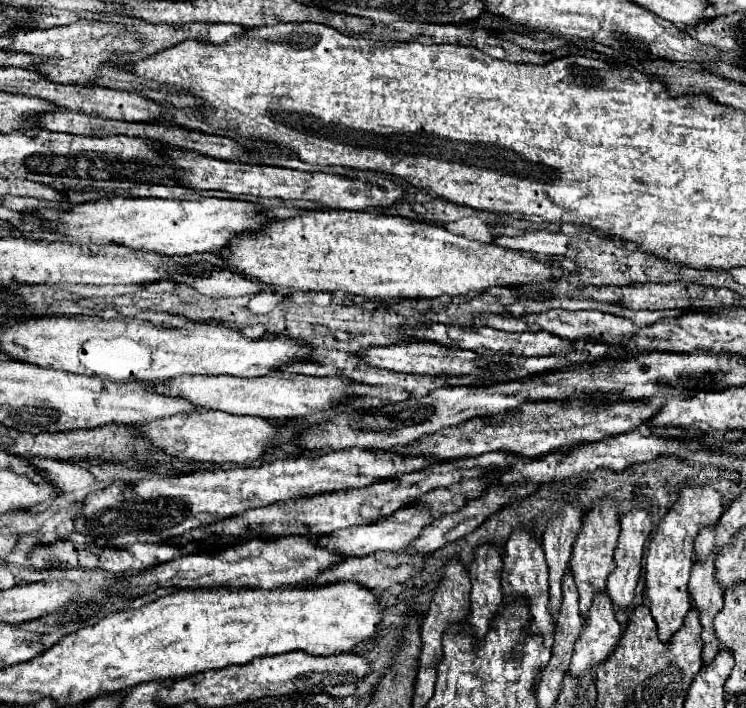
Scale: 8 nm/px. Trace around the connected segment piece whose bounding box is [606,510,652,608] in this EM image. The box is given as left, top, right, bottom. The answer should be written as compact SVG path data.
M632 510L628 514L624 514L620 518L620 538L618 538L618 546L614 550L614 562L616 562L616 568L614 572L608 576L608 586L606 586L606 594L608 598L614 602L616 608L628 608L634 600L634 588L638 584L638 578L640 578L640 562L642 562L642 550L644 550L644 544L650 536L650 530L652 530L652 522L650 522L650 516L644 512L644 510Z

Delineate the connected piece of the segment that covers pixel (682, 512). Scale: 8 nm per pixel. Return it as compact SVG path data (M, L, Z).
M692 486L680 492L678 502L672 506L670 514L666 514L658 530L650 542L648 558L646 558L646 604L652 612L654 622L658 624L660 642L668 644L672 634L680 630L686 614L690 612L690 596L688 596L688 580L694 564L694 540L702 526L714 526L722 516L722 500L720 494L712 486Z

